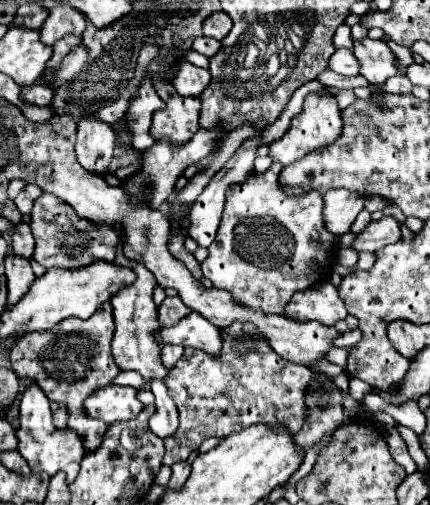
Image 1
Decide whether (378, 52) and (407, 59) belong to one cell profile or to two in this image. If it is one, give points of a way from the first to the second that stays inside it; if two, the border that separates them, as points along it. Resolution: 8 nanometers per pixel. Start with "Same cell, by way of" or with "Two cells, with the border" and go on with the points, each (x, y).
Two cells, with the border (386, 42), (388, 47), (392, 49), (392, 51), (394, 52), (394, 55), (396, 55), (396, 57), (398, 58), (400, 70), (404, 71)

